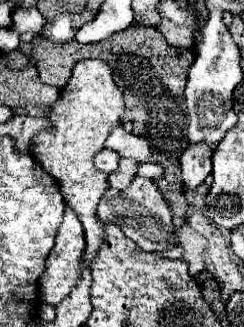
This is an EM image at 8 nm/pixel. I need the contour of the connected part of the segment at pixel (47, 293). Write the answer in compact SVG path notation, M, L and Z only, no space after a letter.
M65 207L63 222L58 229L57 239L55 239L55 247L53 247L51 255L47 257L47 269L39 279L39 297L43 303L47 303L47 305L61 303L61 299L65 299L71 293L71 289L77 285L83 249L85 249L85 238L81 221L77 219L77 215L73 213L71 207Z

